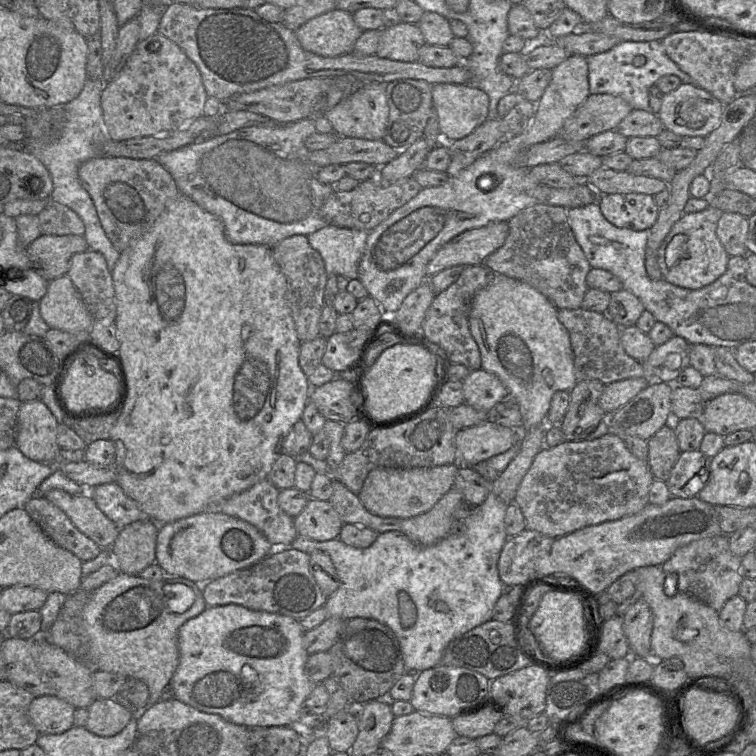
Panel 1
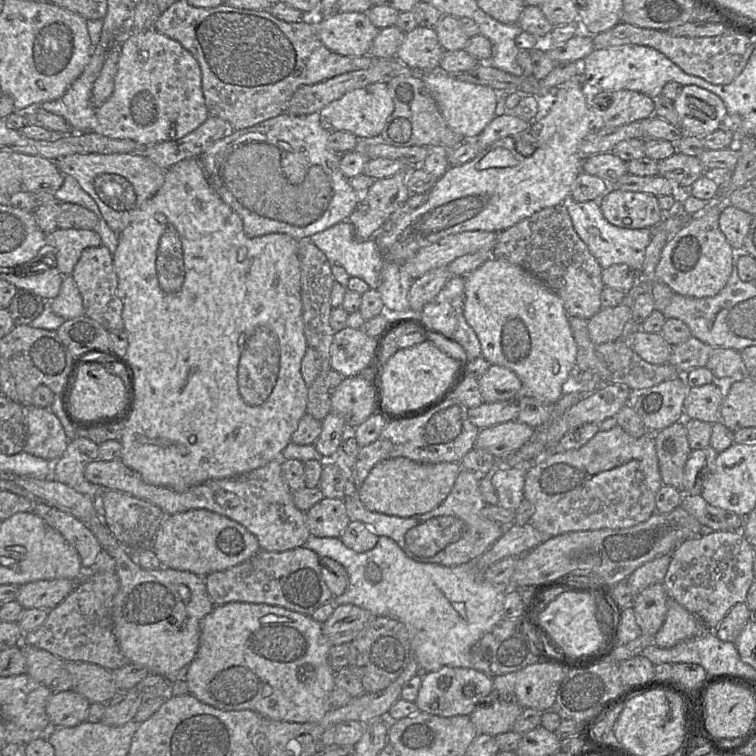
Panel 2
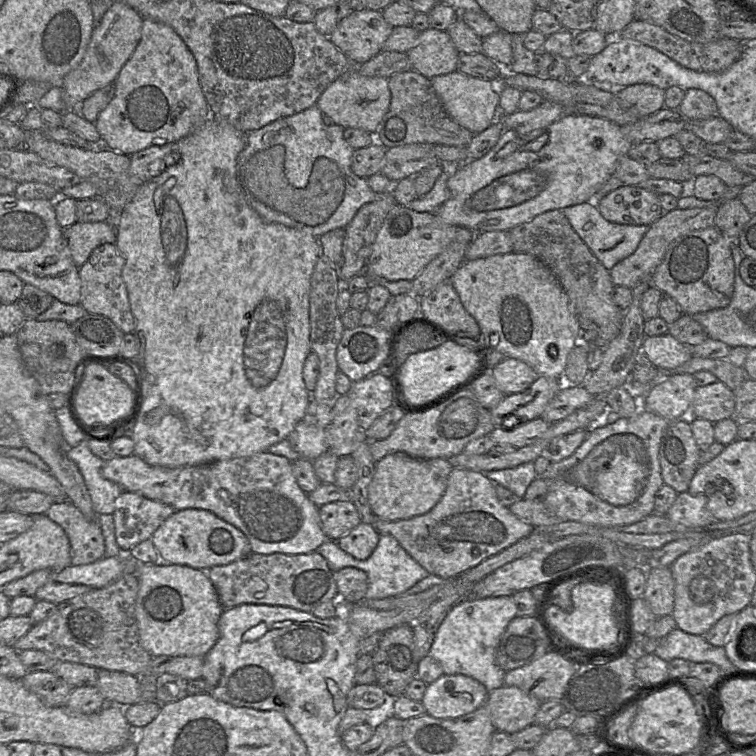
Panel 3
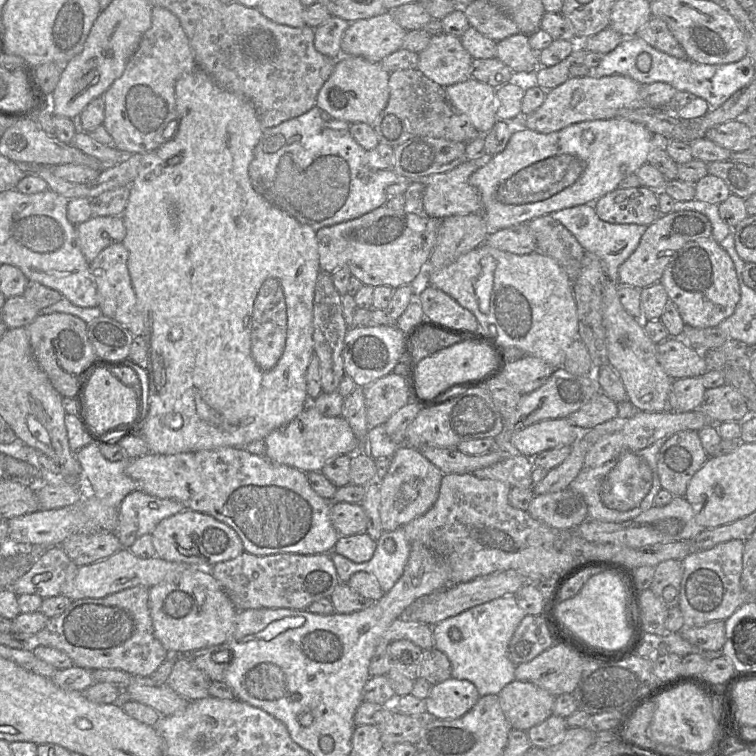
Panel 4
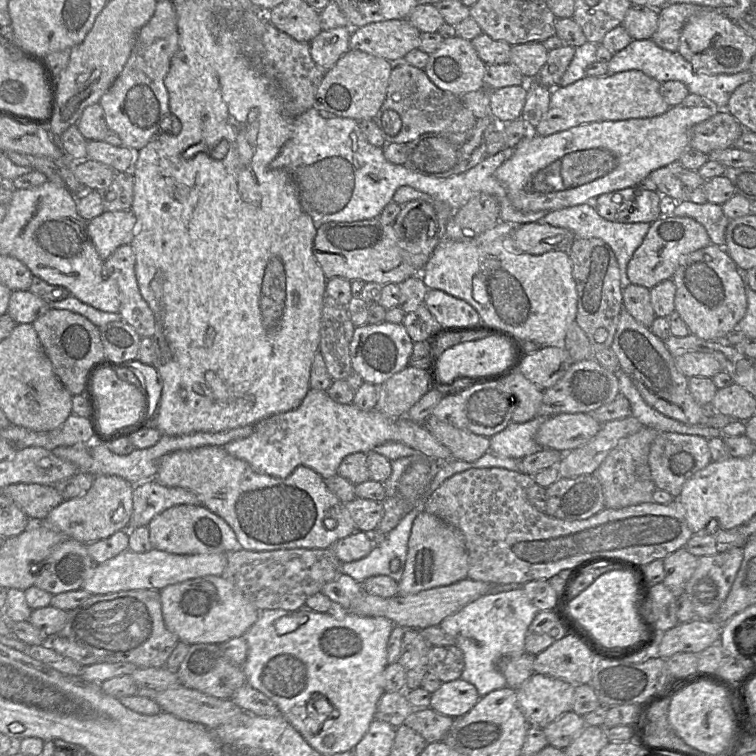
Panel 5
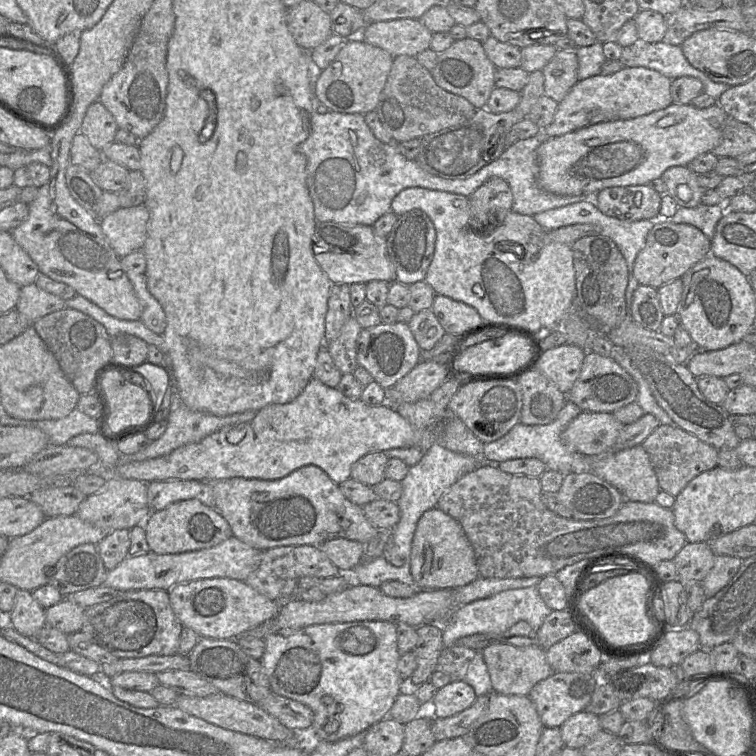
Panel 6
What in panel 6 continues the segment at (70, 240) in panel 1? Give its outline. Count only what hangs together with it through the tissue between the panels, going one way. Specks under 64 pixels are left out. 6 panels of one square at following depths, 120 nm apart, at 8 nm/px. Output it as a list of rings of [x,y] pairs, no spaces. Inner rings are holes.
[[[144,204],[119,207],[99,218],[102,232],[119,258],[142,250],[147,238],[148,221],[149,211]]]

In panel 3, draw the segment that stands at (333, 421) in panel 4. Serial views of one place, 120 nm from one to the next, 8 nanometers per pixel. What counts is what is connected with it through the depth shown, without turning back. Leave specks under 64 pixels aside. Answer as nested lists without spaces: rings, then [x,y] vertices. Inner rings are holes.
[[[300,421],[286,438],[300,458],[313,461],[328,451],[325,428]]]

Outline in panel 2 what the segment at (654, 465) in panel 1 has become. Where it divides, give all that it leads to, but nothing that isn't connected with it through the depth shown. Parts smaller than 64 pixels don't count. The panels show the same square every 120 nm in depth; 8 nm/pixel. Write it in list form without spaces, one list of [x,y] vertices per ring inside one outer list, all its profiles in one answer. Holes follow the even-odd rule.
[[[684,420],[655,433],[656,452],[663,485],[670,485],[684,495],[684,467],[692,450]]]

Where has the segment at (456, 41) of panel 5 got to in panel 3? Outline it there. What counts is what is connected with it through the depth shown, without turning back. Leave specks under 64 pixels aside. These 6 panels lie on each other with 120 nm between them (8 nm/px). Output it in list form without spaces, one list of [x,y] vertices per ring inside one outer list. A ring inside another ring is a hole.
[[[429,28],[420,32],[416,45],[407,52],[411,69],[417,71],[424,77],[431,79],[436,76],[449,74],[457,71],[459,51],[456,49],[447,31],[439,31]]]

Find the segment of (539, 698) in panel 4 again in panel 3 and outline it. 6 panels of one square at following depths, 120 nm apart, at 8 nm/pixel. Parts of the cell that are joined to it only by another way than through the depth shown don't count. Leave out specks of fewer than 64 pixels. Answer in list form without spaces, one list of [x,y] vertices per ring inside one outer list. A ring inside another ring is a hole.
[[[503,685],[488,693],[484,705],[495,730],[511,735],[534,723],[541,703],[518,687]]]

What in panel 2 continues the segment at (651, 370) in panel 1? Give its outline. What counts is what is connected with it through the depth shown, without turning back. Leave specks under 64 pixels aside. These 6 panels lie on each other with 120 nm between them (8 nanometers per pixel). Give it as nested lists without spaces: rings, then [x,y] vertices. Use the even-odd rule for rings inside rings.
[[[691,336],[685,342],[673,346],[668,363],[684,375],[694,368],[706,366],[713,348]]]

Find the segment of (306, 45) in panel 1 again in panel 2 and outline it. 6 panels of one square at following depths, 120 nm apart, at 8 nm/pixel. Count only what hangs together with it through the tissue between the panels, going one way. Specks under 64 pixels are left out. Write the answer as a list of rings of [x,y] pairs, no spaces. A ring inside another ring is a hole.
[[[334,12],[315,18],[321,42],[332,52],[342,56],[368,55],[380,29],[361,12]]]

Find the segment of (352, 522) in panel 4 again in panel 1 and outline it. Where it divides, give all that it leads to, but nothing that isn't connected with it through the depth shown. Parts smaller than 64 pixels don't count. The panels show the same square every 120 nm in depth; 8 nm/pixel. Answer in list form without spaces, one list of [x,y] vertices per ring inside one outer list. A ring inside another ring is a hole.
[[[310,498],[299,515],[294,517],[298,537],[327,541],[339,537],[343,522],[329,501]]]

